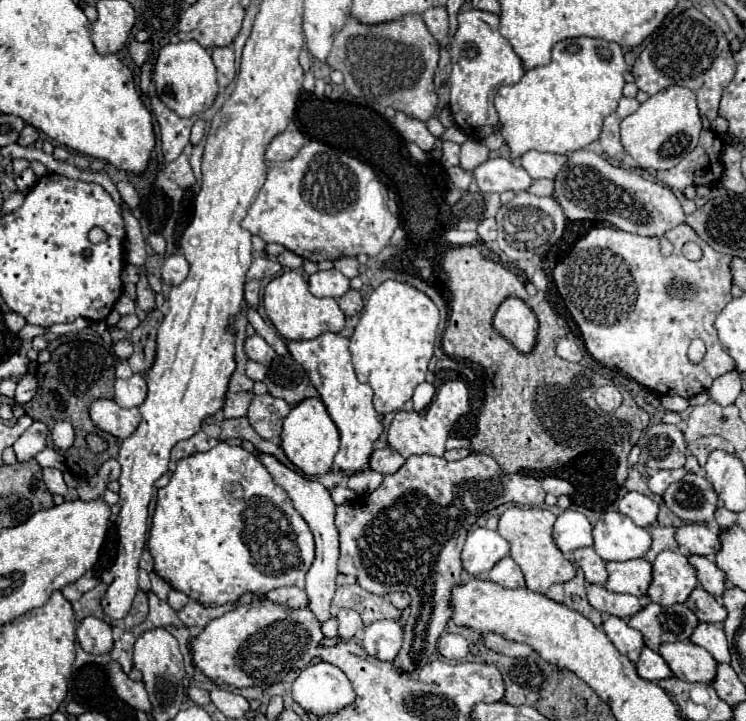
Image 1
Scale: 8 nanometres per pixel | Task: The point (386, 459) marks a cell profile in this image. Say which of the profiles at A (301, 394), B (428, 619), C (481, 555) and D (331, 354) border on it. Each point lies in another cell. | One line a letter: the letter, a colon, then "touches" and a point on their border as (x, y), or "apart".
A: apart
B: touches (398, 469)
C: apart
D: touches (371, 456)

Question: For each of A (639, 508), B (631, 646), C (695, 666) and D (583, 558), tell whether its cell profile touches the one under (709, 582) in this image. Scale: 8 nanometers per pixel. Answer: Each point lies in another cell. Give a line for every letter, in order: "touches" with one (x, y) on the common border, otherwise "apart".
A: apart
B: apart
C: apart
D: apart

